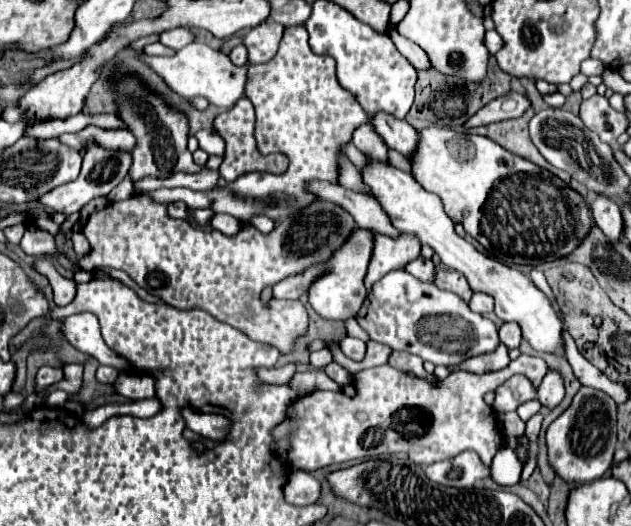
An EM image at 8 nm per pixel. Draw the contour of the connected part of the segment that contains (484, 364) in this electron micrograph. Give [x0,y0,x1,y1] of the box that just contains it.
[458,343,510,375]

